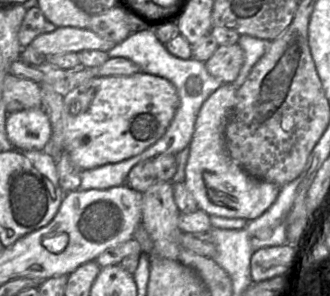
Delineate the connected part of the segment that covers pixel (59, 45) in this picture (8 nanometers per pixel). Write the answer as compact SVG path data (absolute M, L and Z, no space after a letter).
M57 27L50 33L40 34L30 45L47 56L86 50L108 52L117 43L99 37L89 28Z

